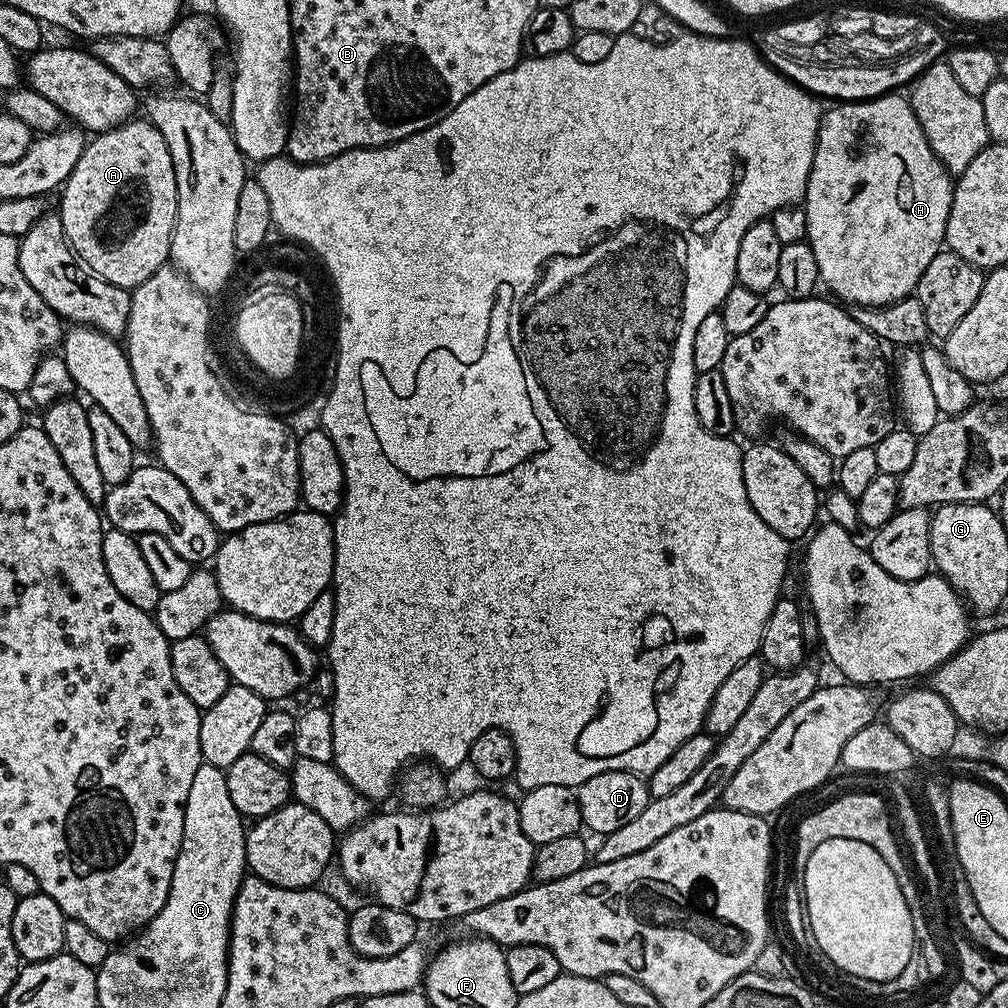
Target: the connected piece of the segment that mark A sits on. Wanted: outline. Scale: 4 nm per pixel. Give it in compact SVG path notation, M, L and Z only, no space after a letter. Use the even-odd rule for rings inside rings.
M133 118L127 124L122 124L118 128L111 128L110 131L101 132L95 138L89 139L84 153L80 155L78 162L74 166L74 170L68 175L68 179L64 181L59 196L60 207L58 207L58 213L64 227L64 236L68 240L70 248L93 273L106 282L131 290L137 288L142 282L146 282L146 278L150 278L150 274L154 274L158 269L165 267L169 263L172 235L176 225L176 175L174 174L174 162L166 138L162 138L160 131L147 119Z

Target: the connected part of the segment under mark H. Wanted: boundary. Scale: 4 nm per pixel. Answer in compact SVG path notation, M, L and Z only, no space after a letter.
M900 94L877 96L874 100L837 103L832 106L836 108L830 109L829 112L827 109L823 113L820 132L816 136L814 162L810 170L806 194L802 201L802 207L806 214L806 226L808 227L806 242L814 250L814 258L818 261L820 284L823 287L828 287L833 292L831 295L837 301L848 306L885 308L888 304L893 304L902 298L913 295L926 266L930 266L930 262L934 262L934 258L942 251L944 244L946 218L950 214L954 180L950 173L944 169L944 164L934 154L934 150L930 150L930 142L926 142L926 134L914 114L911 103L905 97L903 100L902 97L896 95Z

